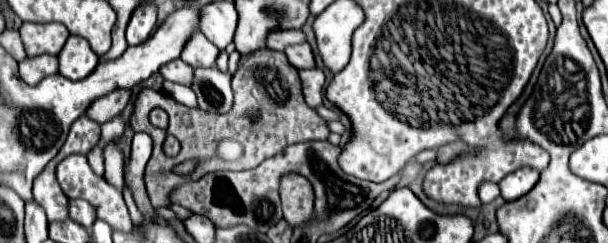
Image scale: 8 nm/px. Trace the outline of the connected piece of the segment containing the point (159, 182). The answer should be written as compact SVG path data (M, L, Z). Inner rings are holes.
M267 49L267 51L255 51L255 55L241 57L239 71L233 75L233 95L235 95L233 109L225 115L213 115L213 113L205 113L201 109L189 111L189 107L177 103L165 91L141 89L141 93L137 95L137 101L135 101L131 127L135 131L145 131L153 137L151 159L145 168L145 185L147 185L151 205L155 209L171 205L171 191L175 191L181 183L185 183L185 177L179 177L177 173L173 173L173 167L187 159L201 157L201 163L191 173L191 181L199 181L203 175L217 171L217 169L227 169L227 171L255 169L259 163L281 153L289 145L303 143L303 141L325 141L331 135L327 121L305 103L299 71L287 61L287 55L281 51ZM155 107L161 107L163 111L167 111L167 115L169 115L167 131L151 125L149 111ZM167 133L175 135L181 143L181 151L177 157L167 157L161 149ZM221 139L239 141L243 145L241 159L237 159L237 161L217 159L215 149Z

